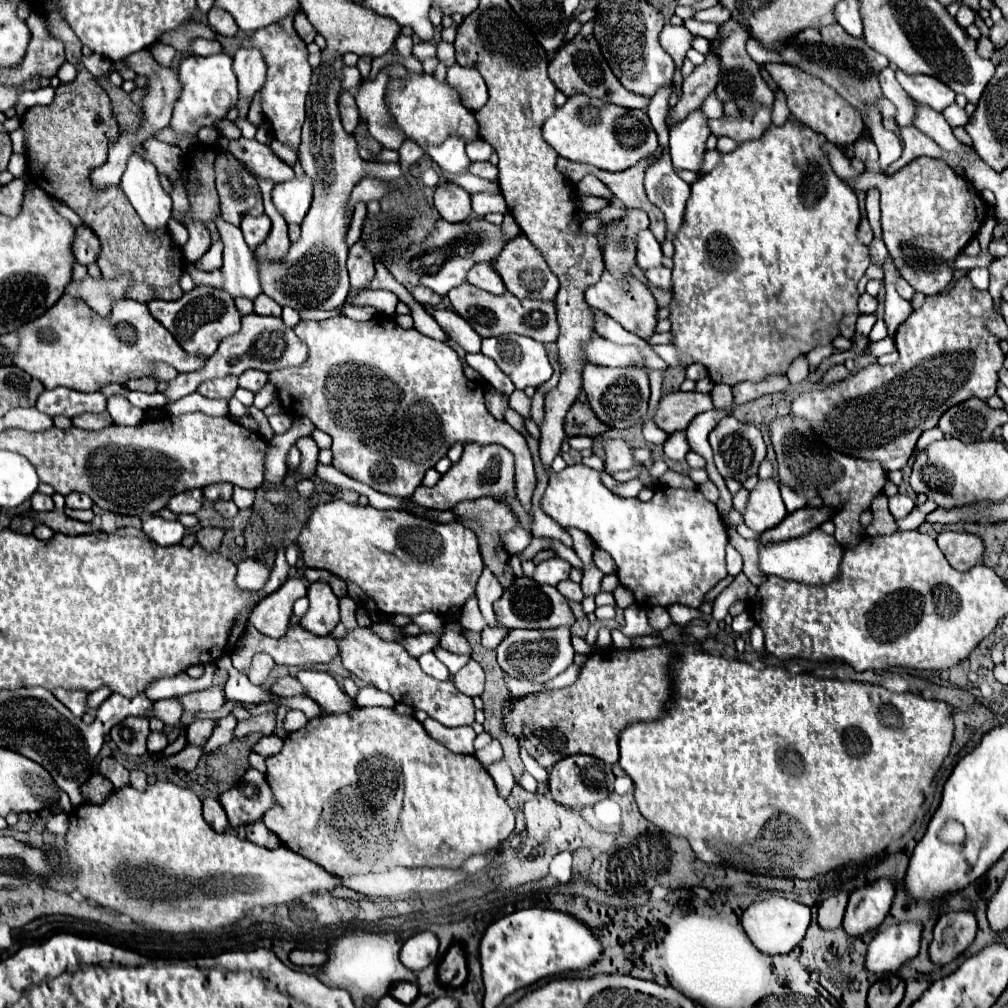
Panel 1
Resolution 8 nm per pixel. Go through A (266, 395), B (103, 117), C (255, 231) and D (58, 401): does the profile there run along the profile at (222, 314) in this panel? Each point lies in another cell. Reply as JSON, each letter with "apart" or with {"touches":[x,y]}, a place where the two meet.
{"A":"apart","B":{"touches":[165,300]},"C":"apart","D":"apart"}

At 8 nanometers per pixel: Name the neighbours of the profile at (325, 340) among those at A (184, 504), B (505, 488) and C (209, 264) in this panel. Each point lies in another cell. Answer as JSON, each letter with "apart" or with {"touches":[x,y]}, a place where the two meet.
{"A":"apart","B":{"touches":[489,443]},"C":"apart"}

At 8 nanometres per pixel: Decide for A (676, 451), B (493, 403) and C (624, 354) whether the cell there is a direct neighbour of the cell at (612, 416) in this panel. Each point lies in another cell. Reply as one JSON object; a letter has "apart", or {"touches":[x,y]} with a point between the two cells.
{"A":"apart","B":"apart","C":{"touches":[615,366]}}

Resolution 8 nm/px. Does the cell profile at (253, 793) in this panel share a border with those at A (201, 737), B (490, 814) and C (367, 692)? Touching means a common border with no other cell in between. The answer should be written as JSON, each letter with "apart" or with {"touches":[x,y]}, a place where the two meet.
{"A":"apart","B":{"touches":[271,793]},"C":"apart"}

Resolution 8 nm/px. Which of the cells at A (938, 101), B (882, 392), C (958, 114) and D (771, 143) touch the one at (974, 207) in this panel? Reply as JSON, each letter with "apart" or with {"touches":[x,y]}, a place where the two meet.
{"A":"apart","B":{"touches":[935,294]},"C":"apart","D":{"touches":[851,187]}}

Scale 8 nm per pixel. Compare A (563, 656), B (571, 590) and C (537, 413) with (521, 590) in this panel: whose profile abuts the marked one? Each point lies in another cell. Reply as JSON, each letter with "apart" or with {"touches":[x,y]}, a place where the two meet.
{"A":{"touches":[540,628]},"B":{"touches":[560,593]},"C":"apart"}

